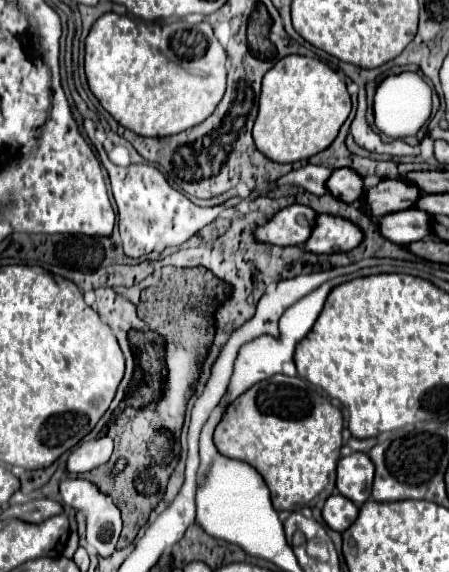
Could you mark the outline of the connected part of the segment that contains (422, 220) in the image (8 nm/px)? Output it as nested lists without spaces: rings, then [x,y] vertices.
[[[416,209],[396,211],[392,215],[384,215],[378,219],[378,231],[384,239],[404,245],[424,239],[426,235],[432,235],[430,227],[430,215]]]

